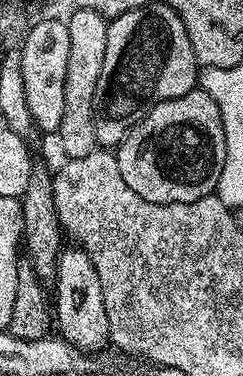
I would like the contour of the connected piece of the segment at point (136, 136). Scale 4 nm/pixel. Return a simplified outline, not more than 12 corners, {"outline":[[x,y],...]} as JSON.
{"outline":[[200,88],[161,102],[115,150],[151,204],[214,193],[225,133]]}

